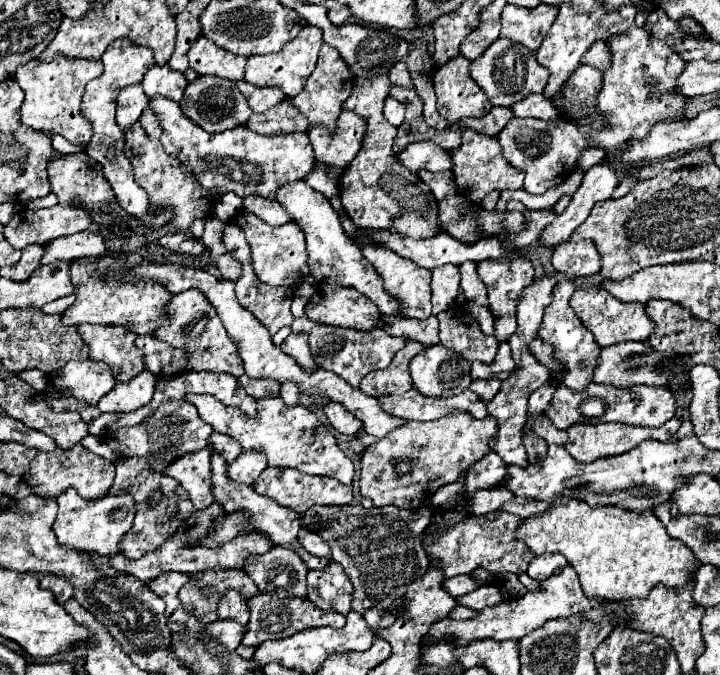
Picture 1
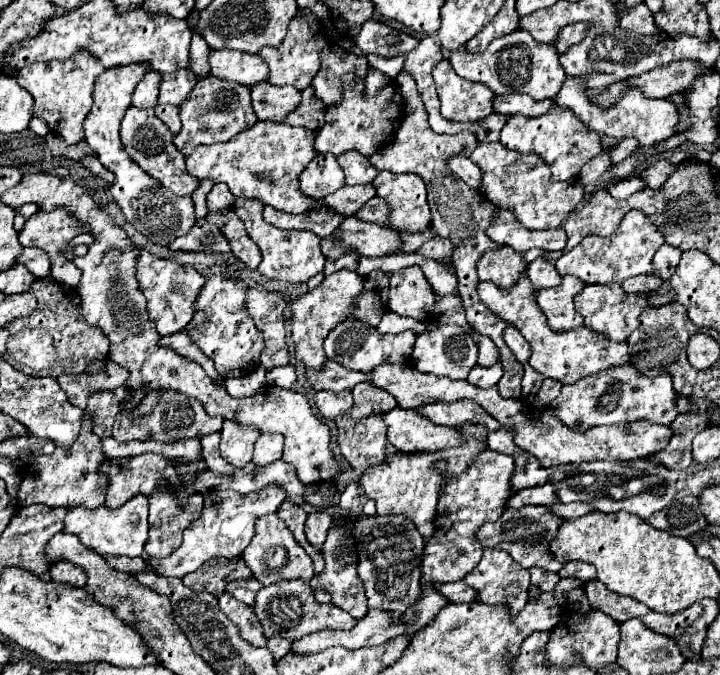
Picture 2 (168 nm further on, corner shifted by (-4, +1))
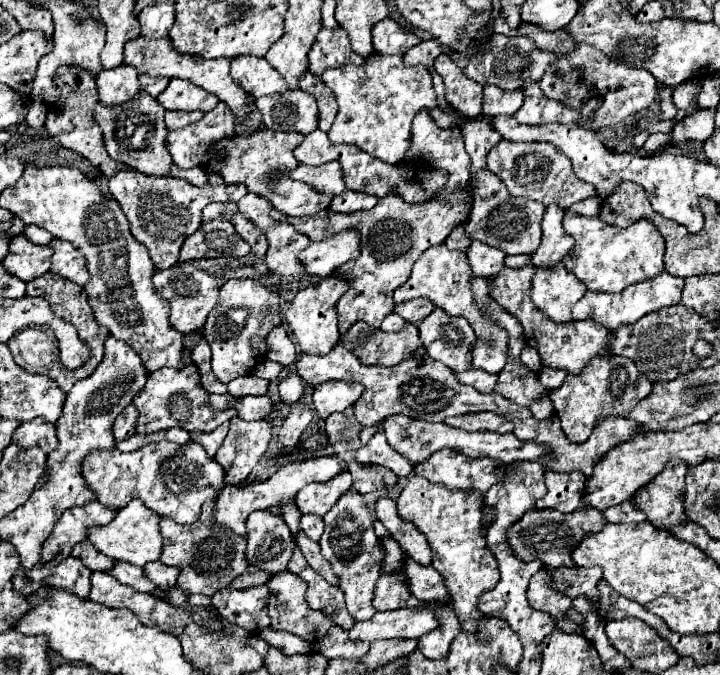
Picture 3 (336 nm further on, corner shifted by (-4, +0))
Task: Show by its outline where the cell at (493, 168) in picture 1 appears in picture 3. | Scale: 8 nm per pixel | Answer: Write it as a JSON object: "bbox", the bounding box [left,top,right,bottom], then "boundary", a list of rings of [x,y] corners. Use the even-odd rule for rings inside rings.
{"bbox":[488,140,596,208],"boundary":[[[502,140],[488,154],[488,170],[494,172],[508,188],[512,196],[526,196],[530,200],[538,200],[544,206],[558,204],[560,208],[570,208],[576,202],[596,196],[596,188],[584,180],[580,180],[568,156],[564,156],[556,146],[548,142],[510,142]]]}

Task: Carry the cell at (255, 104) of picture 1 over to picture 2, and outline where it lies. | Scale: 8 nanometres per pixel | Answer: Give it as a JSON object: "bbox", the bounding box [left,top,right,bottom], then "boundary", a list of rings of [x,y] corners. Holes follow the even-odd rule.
{"bbox":[250,81,300,123],"boundary":[[[264,81],[254,83],[250,91],[252,91],[252,107],[258,119],[270,119],[280,123],[288,115],[288,111],[292,111],[292,107],[300,103],[300,91],[290,85],[276,87]]]}

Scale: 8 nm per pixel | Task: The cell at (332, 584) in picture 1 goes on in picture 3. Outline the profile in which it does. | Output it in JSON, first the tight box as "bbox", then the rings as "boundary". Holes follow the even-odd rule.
{"bbox":[320,490,384,620],"boundary":[[[350,490],[344,492],[332,510],[324,516],[324,526],[326,528],[320,538],[320,548],[340,580],[338,586],[346,596],[346,608],[356,620],[370,620],[378,612],[372,606],[372,600],[384,558],[384,550],[378,546],[378,538],[374,534],[374,516],[368,512],[364,498],[356,490]]]}

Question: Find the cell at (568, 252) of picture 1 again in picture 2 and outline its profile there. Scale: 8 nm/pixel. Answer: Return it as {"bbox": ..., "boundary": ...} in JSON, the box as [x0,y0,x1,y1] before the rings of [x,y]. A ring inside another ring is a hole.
{"bbox":[556,211,664,283],"boundary":[[[630,211],[622,219],[618,231],[612,237],[598,237],[590,235],[584,237],[580,245],[576,245],[572,251],[564,253],[556,261],[556,269],[560,275],[572,275],[582,279],[584,283],[620,283],[622,279],[636,277],[636,275],[656,275],[652,269],[652,257],[664,243],[662,235],[648,223],[644,213]]]}

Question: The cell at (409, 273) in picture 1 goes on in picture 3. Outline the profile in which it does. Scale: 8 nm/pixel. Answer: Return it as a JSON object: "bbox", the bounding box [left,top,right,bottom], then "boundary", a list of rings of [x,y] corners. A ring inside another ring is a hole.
{"bbox":[394,298,434,324],"boundary":[[[414,298],[414,300],[408,300],[408,302],[396,304],[394,312],[400,314],[406,322],[416,324],[416,322],[424,320],[432,312],[432,308],[434,308],[434,304],[428,298]]]}

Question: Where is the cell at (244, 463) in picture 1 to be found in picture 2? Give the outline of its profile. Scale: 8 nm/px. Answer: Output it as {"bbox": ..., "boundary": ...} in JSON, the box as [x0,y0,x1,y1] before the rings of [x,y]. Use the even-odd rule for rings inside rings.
{"bbox":[254,435,284,465],"boundary":[[[260,435],[256,445],[254,445],[254,465],[266,465],[282,459],[282,447],[284,447],[284,437],[282,435]]]}

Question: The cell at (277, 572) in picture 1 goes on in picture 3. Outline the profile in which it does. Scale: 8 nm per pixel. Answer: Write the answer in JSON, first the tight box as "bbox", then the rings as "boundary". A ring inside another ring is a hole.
{"bbox":[246,510,294,574],"boundary":[[[256,510],[246,520],[246,560],[270,574],[286,570],[294,540],[284,520],[270,510]]]}

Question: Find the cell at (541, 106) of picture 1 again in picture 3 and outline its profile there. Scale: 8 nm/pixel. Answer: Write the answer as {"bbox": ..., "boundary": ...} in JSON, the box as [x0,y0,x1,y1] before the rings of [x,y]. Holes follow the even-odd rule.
{"bbox":[482,86,524,116],"boundary":[[[484,86],[484,102],[482,102],[482,116],[498,116],[498,114],[516,114],[522,106],[524,94],[518,90],[502,90],[498,86]]]}

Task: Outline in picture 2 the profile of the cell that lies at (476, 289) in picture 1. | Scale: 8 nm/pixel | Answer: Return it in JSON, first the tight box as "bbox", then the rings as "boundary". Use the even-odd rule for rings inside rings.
{"bbox":[476,275,630,383],"boundary":[[[522,275],[516,281],[516,287],[512,291],[500,291],[494,283],[478,283],[476,287],[480,301],[502,321],[514,325],[524,339],[530,343],[532,355],[530,355],[530,365],[544,377],[556,379],[560,383],[576,383],[582,377],[596,375],[600,371],[608,371],[612,367],[624,367],[630,365],[630,355],[628,355],[628,343],[608,343],[602,335],[596,335],[596,331],[588,331],[586,327],[578,327],[576,331],[564,331],[564,333],[554,333],[546,319],[544,313],[536,307],[536,301],[532,297],[532,287],[528,283],[528,277]]]}

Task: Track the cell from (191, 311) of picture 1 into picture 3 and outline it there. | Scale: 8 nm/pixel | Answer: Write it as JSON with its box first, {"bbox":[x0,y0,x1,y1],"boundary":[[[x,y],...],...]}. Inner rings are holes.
{"bbox":[204,280,282,384],"boundary":[[[228,280],[220,288],[220,300],[218,300],[216,308],[208,314],[208,320],[204,324],[204,338],[212,348],[212,372],[216,374],[216,378],[220,382],[228,384],[230,380],[234,380],[238,376],[250,374],[256,360],[252,358],[252,348],[246,348],[246,342],[252,336],[266,336],[276,324],[282,324],[282,320],[280,320],[280,296],[274,290],[262,286],[260,282],[254,282],[254,280]]]}

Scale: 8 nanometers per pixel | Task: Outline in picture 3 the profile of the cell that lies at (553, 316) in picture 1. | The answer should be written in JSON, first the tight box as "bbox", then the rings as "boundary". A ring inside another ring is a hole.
{"bbox":[532,262,586,322],"boundary":[[[562,262],[552,268],[536,268],[532,278],[532,302],[554,322],[570,322],[570,310],[584,292],[586,286]]]}

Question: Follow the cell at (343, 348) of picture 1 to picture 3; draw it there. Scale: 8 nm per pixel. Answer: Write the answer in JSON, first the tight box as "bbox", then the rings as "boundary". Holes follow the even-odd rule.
{"bbox":[340,322,426,366],"boundary":[[[356,322],[342,338],[340,344],[352,348],[352,352],[364,364],[396,366],[408,358],[422,358],[426,348],[418,336],[414,324],[406,324],[400,332],[382,332],[364,322]]]}

